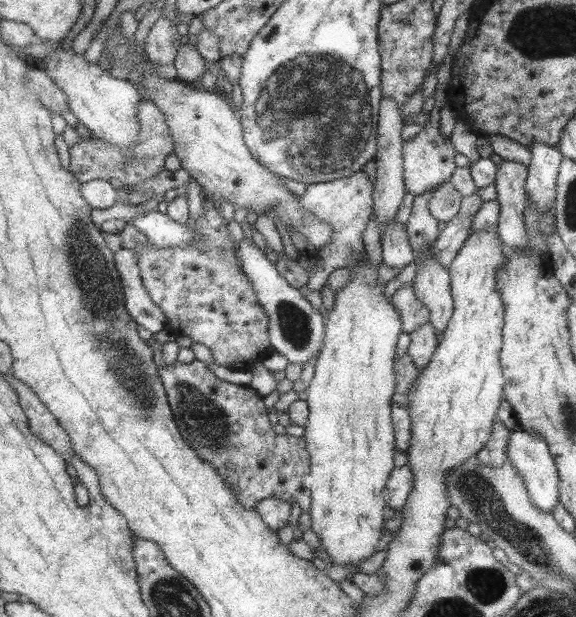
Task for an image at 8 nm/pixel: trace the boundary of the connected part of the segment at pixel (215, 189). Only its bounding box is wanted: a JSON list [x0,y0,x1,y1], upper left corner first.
[140,63,331,251]

